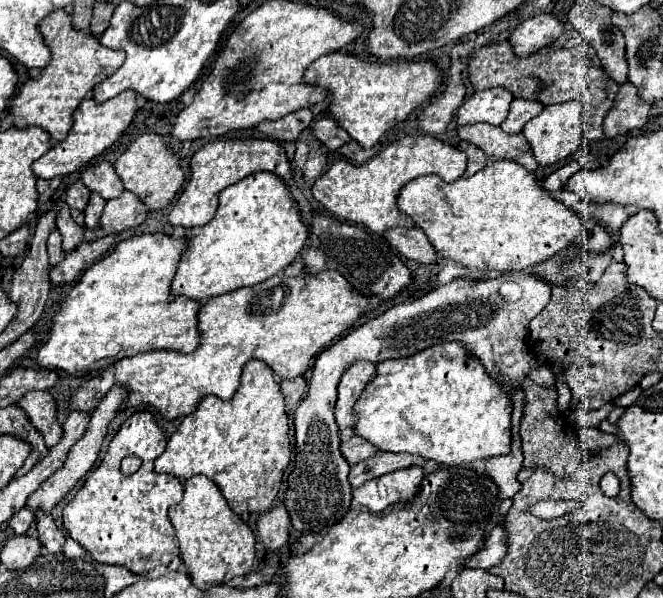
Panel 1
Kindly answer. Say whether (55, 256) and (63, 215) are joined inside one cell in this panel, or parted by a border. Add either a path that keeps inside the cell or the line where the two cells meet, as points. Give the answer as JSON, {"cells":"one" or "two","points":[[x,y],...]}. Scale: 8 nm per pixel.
{"cells":"two","points":[[56,230],[60,232],[62,247],[65,253]]}

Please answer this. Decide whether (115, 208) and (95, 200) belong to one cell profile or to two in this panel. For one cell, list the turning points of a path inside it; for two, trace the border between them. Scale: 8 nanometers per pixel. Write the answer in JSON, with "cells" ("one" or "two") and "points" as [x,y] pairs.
{"cells":"two","points":[[85,228],[91,229],[92,231],[100,230],[100,219],[102,218],[102,213],[104,212],[107,200]]}

